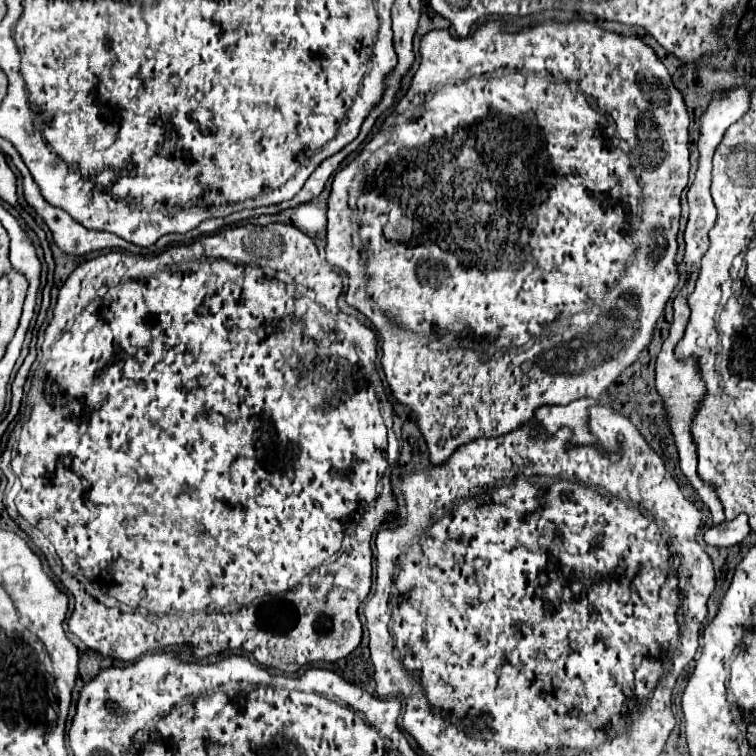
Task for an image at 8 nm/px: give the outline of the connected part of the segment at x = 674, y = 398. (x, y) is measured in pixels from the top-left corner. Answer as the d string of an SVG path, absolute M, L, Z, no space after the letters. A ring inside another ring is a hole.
M678 295L674 299L674 323L670 327L670 335L664 341L662 351L660 351L660 355L656 359L656 391L662 397L666 423L670 425L670 431L672 431L674 441L676 441L676 447L678 447L680 469L686 475L686 479L690 481L690 485L696 489L696 493L700 495L700 499L708 505L708 509L712 513L712 521L714 523L722 523L724 521L724 511L722 511L720 499L716 497L716 493L714 493L714 489L710 485L706 485L704 481L700 481L700 477L696 473L696 445L692 443L692 435L690 435L690 421L692 421L694 409L698 407L698 403L700 403L706 387L704 387L704 383L700 379L700 373L698 373L698 367L694 363L690 363L690 361L688 363L680 363L680 361L674 359L674 347L684 337L684 329L688 325L688 317L690 317L690 309L686 305L686 297L684 295Z

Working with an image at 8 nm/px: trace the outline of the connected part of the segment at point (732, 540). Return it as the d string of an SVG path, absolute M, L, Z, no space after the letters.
M742 513L734 521L724 521L722 525L712 525L704 533L704 541L708 545L718 545L718 547L728 547L740 543L746 535L750 533L748 517Z

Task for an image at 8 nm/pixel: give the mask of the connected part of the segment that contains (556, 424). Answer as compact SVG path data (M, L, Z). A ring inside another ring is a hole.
M604 395L600 401L590 399L576 399L568 405L544 405L536 411L534 421L544 423L548 433L556 433L562 425L570 427L574 431L574 443L594 443L596 439L588 431L588 405L592 403L610 403L610 397Z

